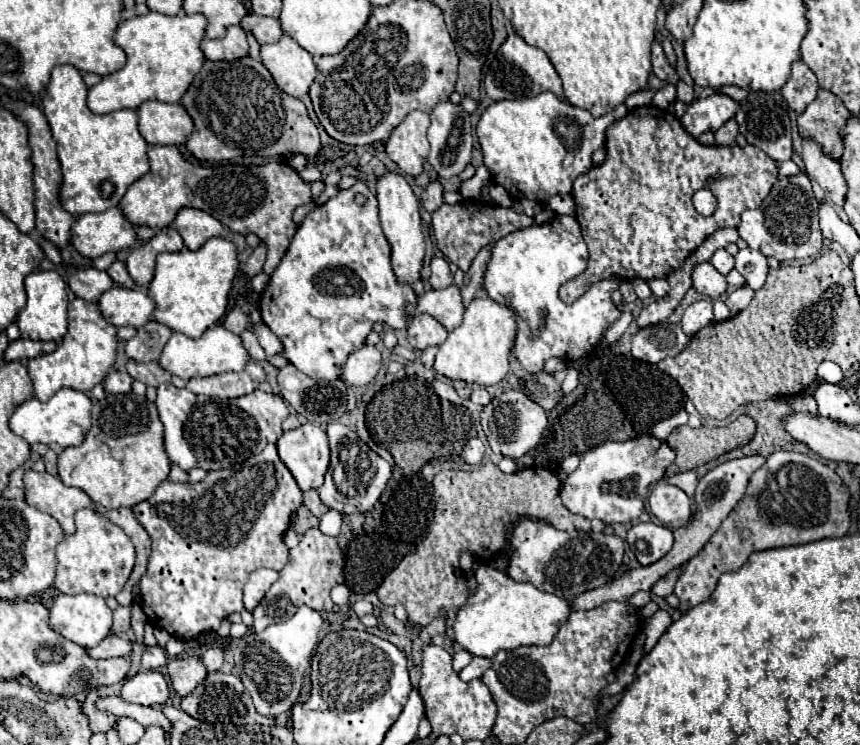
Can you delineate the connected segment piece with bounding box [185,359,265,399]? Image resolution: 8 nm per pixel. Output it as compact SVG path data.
M249 361L247 367L239 373L219 373L211 377L191 379L185 387L195 395L219 397L219 399L237 399L259 387L265 381L265 371L257 361Z

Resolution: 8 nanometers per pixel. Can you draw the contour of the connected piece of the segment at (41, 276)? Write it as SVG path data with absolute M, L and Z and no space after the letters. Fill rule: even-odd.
M35 271L25 277L27 305L21 309L17 317L17 325L21 329L21 337L33 341L55 341L59 343L67 333L67 289L65 281L57 271Z

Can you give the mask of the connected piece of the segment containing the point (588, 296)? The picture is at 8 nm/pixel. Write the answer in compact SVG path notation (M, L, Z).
M557 215L551 223L531 225L495 243L485 273L485 291L493 301L515 313L517 337L511 351L527 373L539 373L549 357L565 361L581 359L593 347L601 345L605 329L619 319L621 311L611 301L611 293L621 285L619 277L615 277L615 285L607 285L607 281L591 285L589 291L571 305L559 299L559 287L581 275L585 267L587 245L577 219L569 215Z

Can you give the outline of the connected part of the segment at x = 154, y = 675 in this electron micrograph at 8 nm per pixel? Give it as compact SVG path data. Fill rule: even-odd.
M141 671L123 683L121 697L127 703L157 707L169 699L169 687L159 671L149 671L149 673Z

